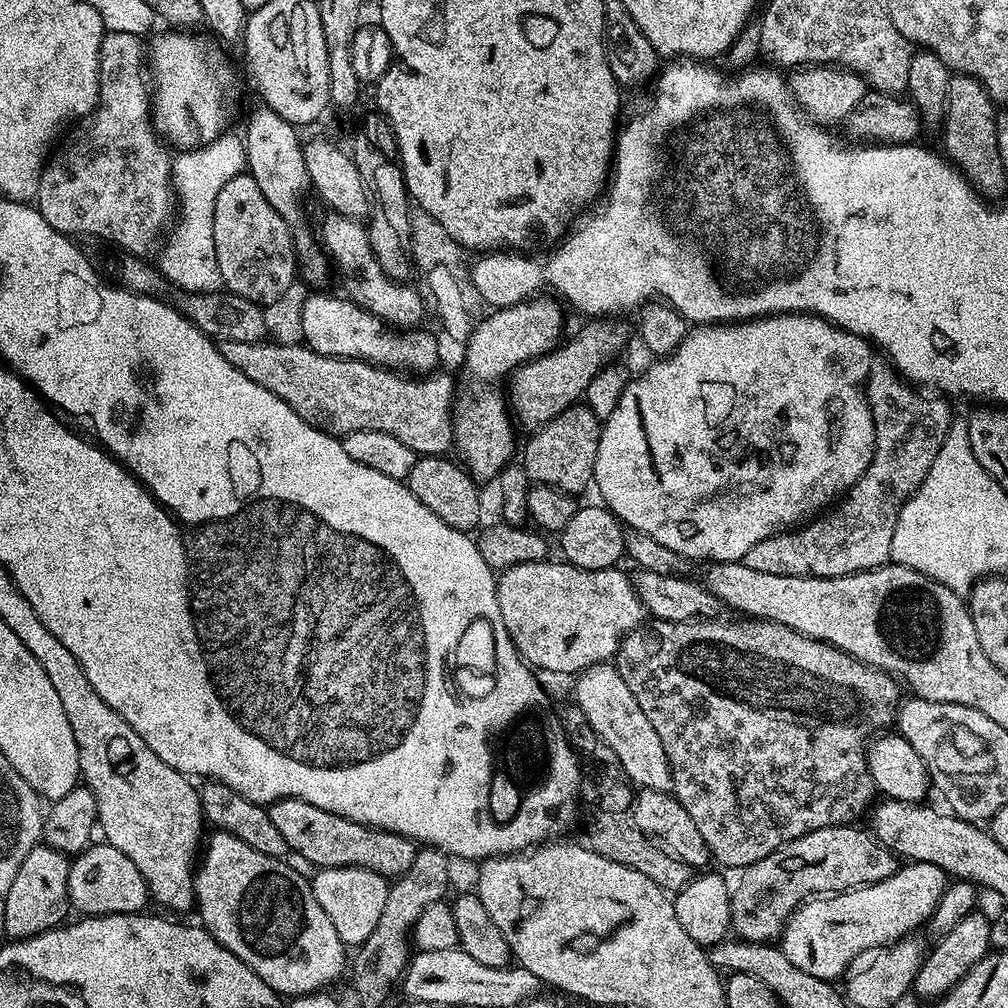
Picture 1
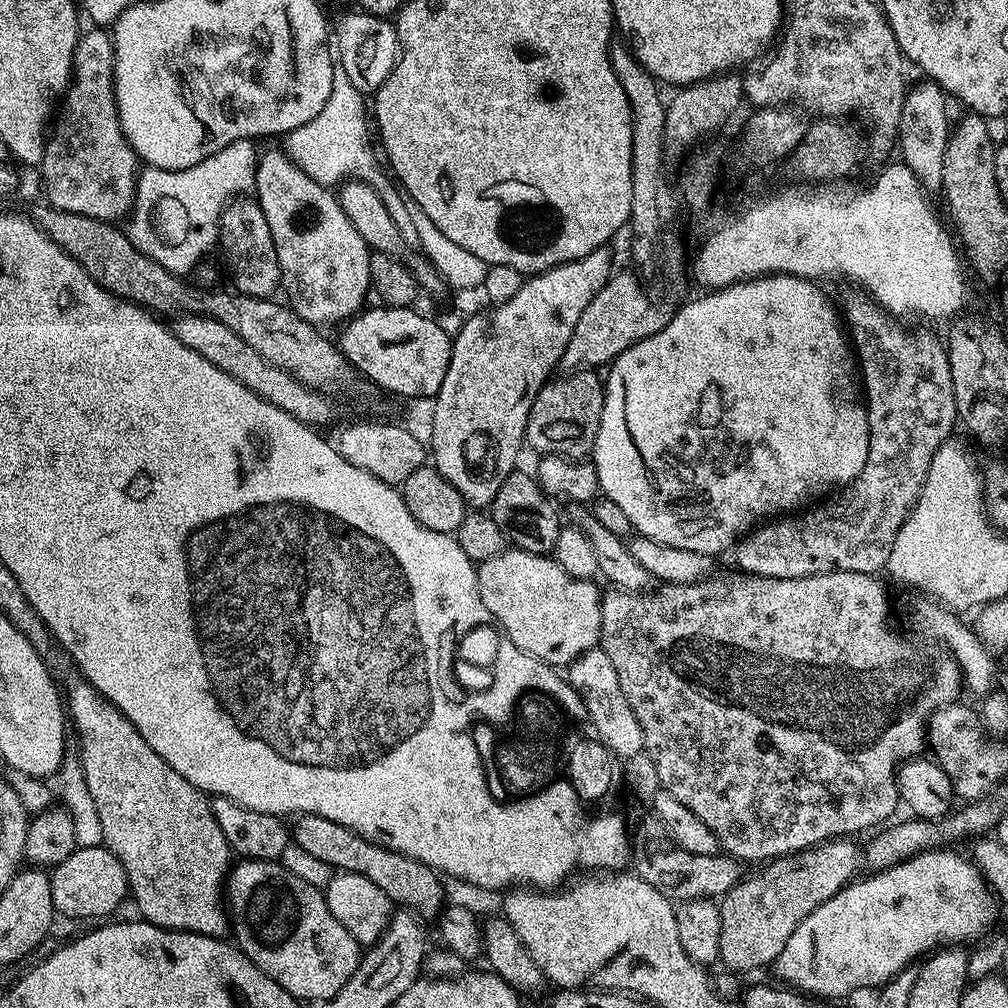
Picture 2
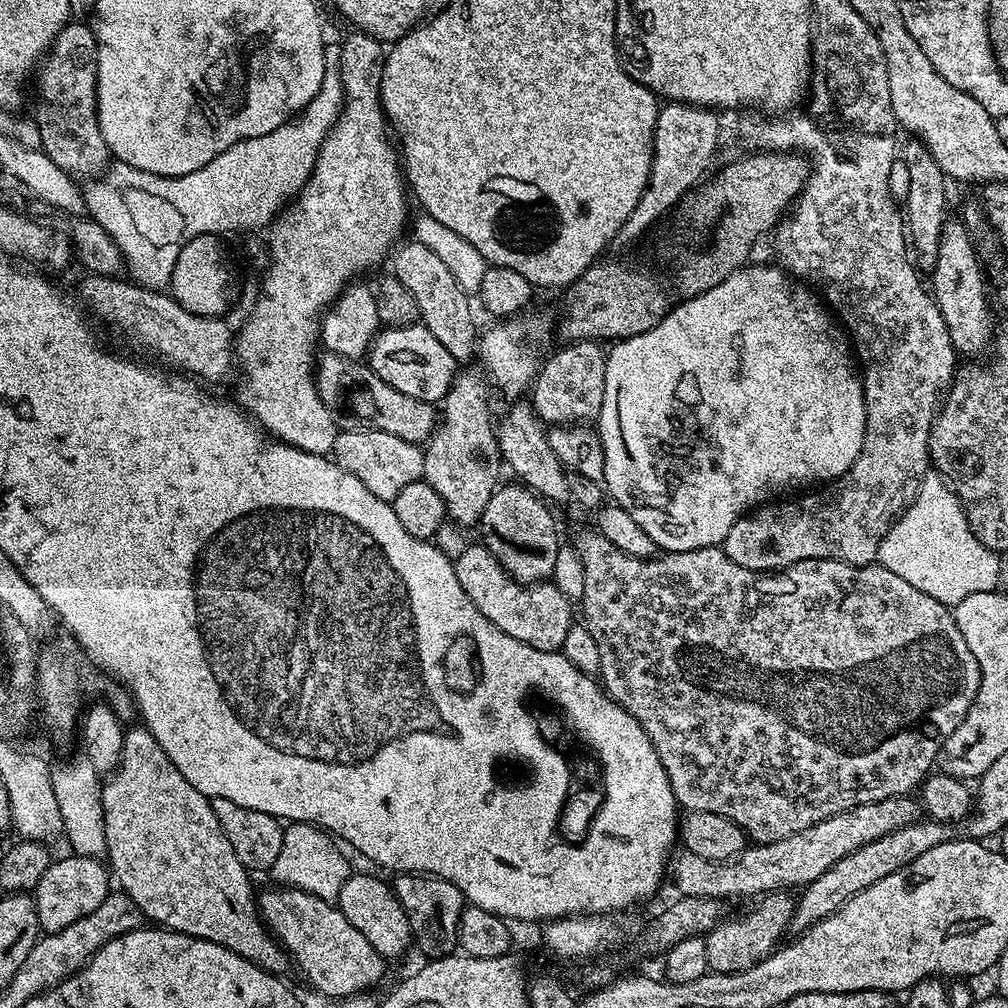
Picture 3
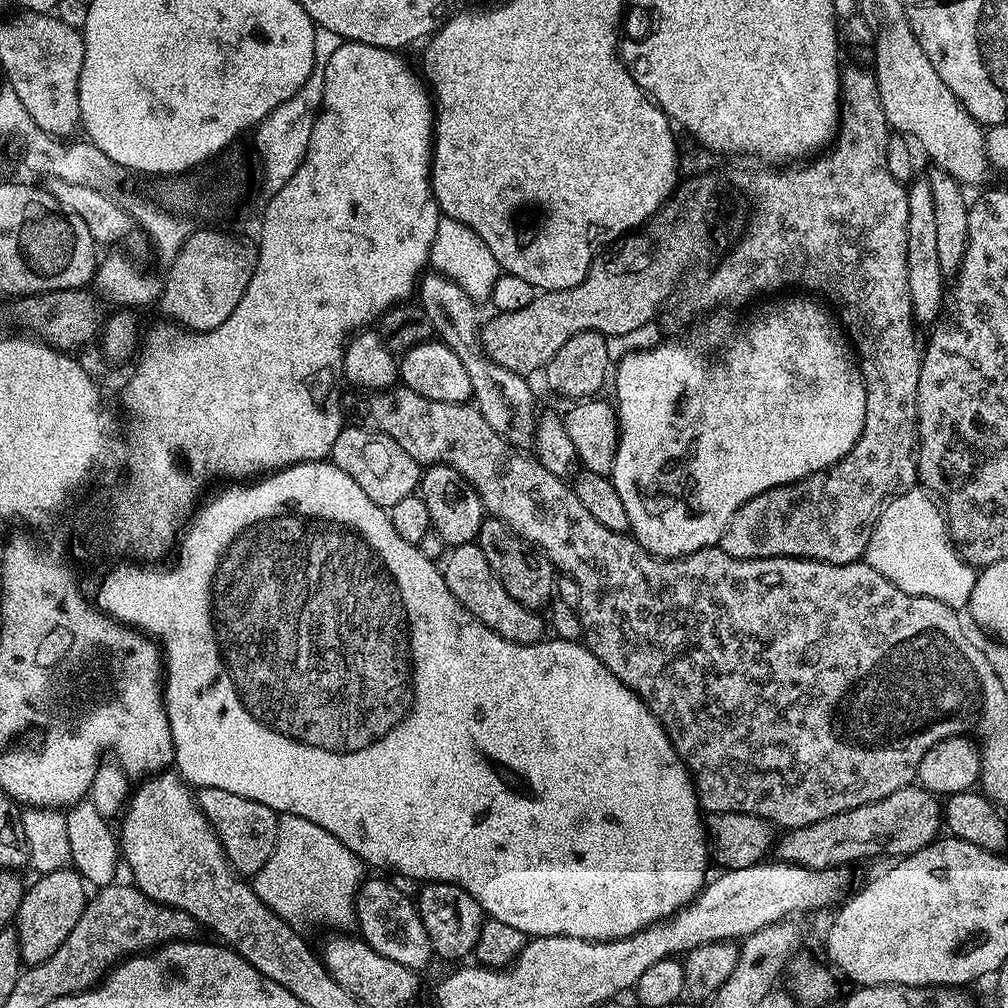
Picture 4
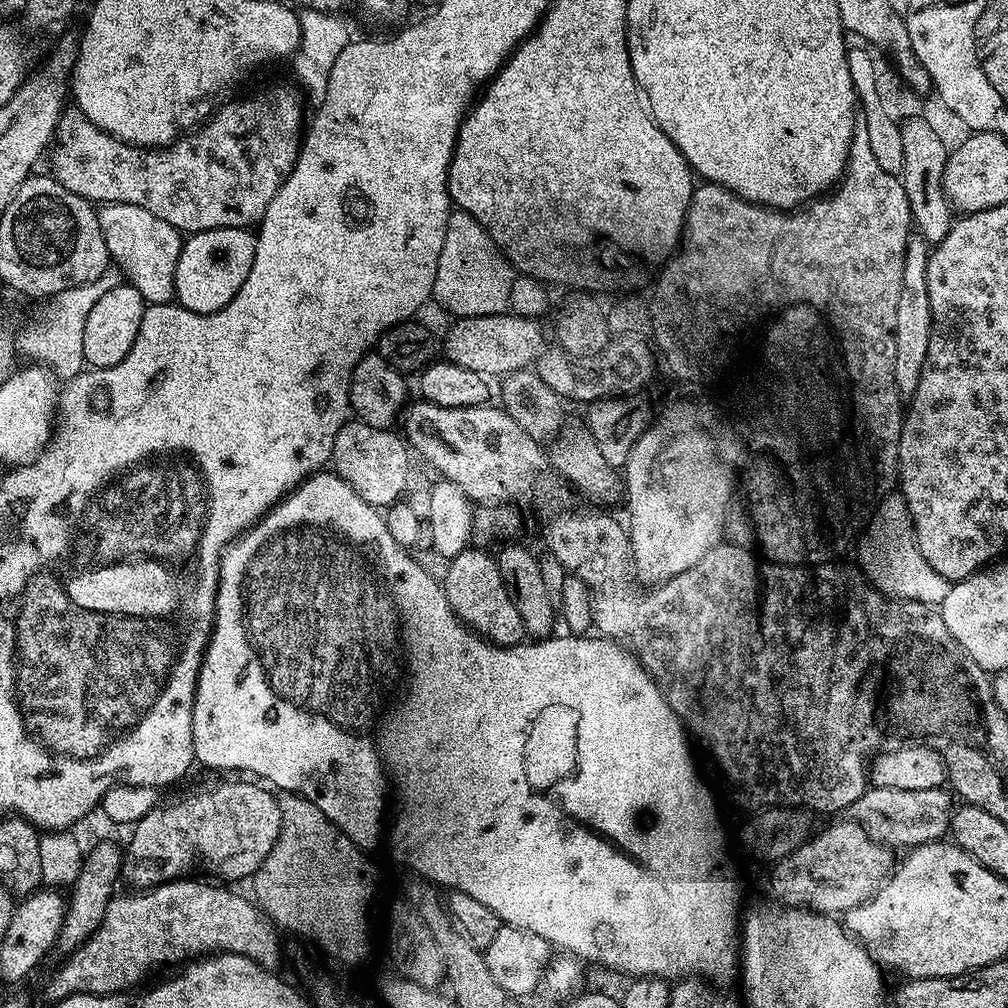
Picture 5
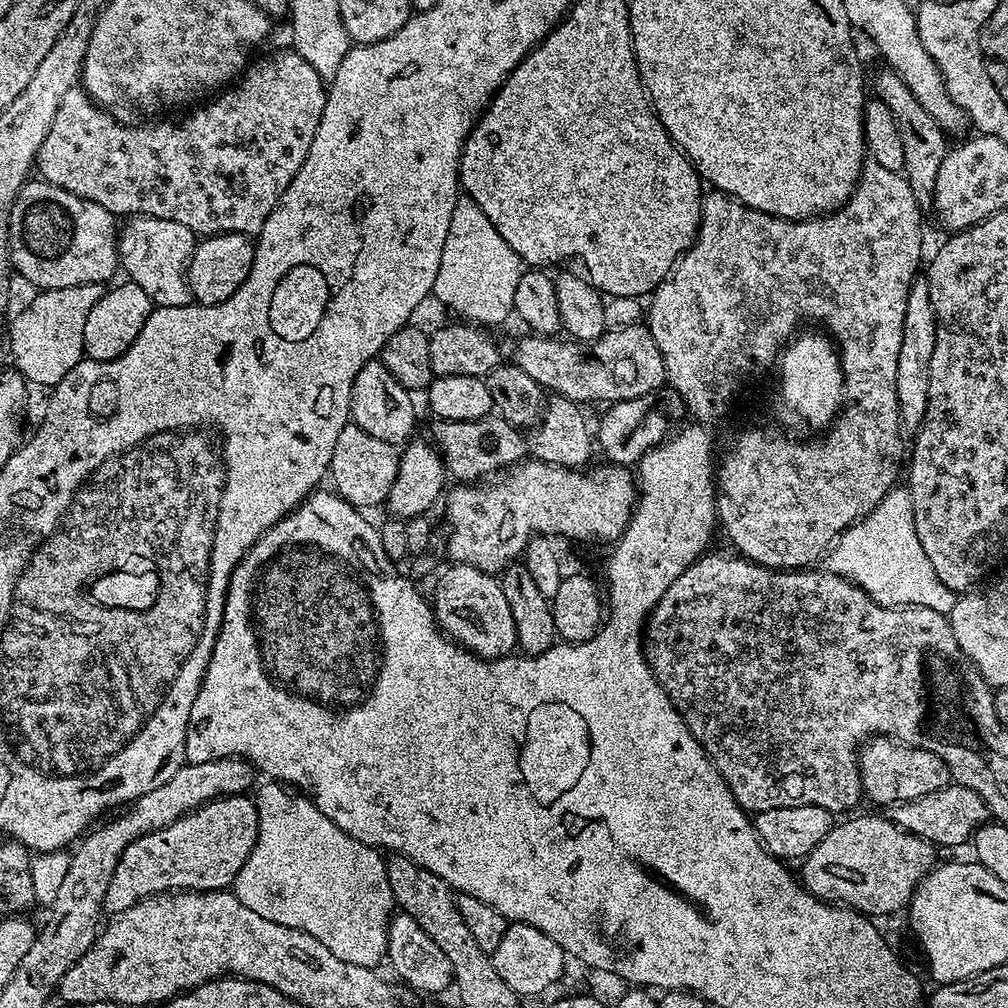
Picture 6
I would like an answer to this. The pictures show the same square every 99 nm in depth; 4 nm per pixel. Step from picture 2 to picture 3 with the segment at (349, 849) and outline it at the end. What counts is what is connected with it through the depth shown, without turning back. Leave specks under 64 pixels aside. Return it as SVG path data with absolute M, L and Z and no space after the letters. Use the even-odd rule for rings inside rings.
M400 874L391 881L402 910L410 922L412 944L428 960L437 960L453 955L457 951L460 938L460 919L466 907L464 895L448 880L437 876Z

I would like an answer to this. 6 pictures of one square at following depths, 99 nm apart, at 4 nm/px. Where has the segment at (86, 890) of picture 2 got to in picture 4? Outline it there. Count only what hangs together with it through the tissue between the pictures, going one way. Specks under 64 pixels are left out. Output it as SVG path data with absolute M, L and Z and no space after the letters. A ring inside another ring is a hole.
M71 867L45 872L35 879L33 884L25 887L22 906L16 911L14 921L16 936L20 939L20 958L28 966L50 958L50 954L54 954L54 950L58 950L58 946L70 938L70 930L78 926L78 918L82 918L86 903L86 881Z

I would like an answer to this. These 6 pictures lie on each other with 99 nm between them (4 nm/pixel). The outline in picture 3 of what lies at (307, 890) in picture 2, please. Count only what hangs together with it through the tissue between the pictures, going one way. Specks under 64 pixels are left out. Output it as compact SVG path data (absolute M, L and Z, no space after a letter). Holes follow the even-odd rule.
M271 886L258 896L258 907L260 909L260 918L264 921L269 932L276 938L276 943L281 945L285 952L288 953L289 961L297 968L318 991L324 996L336 996L335 998L343 998L345 996L357 996L359 992L366 992L375 989L375 984L384 976L385 957L378 954L378 950L374 950L374 946L370 946L370 942L366 942L363 934L358 934L358 930L354 930L354 926L350 926L350 922L346 922L346 918L340 913L339 907L335 903L318 898L314 894L306 894L304 890L297 888L286 888L283 886Z

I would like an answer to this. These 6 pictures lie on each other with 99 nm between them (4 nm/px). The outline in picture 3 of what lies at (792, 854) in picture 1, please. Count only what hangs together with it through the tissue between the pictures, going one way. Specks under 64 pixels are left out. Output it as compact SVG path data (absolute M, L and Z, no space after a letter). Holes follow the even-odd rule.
M784 890L761 895L749 912L744 912L733 920L721 919L715 928L710 929L704 936L709 969L721 972L723 976L732 976L736 972L750 970L750 966L762 962L776 951L778 945L785 939L784 931L786 933L789 931L792 915L796 909L796 900L788 896L791 895Z

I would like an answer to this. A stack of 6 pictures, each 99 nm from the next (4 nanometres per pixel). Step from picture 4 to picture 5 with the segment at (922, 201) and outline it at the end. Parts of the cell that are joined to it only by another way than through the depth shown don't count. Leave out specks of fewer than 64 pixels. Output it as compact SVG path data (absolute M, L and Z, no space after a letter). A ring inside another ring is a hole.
M909 235L906 242L906 258L902 266L902 294L898 294L896 354L894 356L896 385L906 394L911 394L918 386L918 378L922 374L922 366L926 362L926 350L930 350L932 310L930 308L930 290L926 282L929 251L930 245L923 236Z

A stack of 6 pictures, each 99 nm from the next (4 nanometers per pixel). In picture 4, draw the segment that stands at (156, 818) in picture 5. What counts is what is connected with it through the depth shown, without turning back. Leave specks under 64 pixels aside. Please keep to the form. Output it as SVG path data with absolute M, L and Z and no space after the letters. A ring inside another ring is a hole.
M201 788L195 793L197 804L204 811L204 816L212 823L216 837L224 848L224 853L232 861L232 867L244 878L252 878L256 872L266 866L276 841L276 821L278 814L262 802L242 798L240 794L230 794L230 790Z

